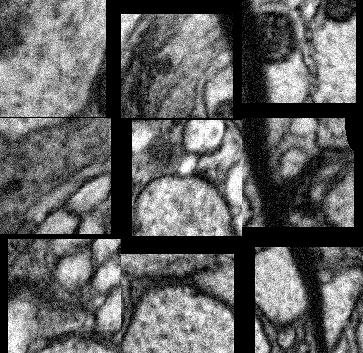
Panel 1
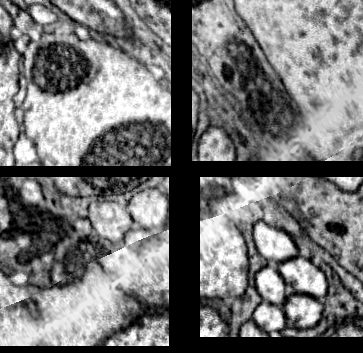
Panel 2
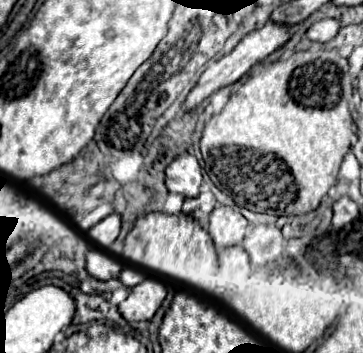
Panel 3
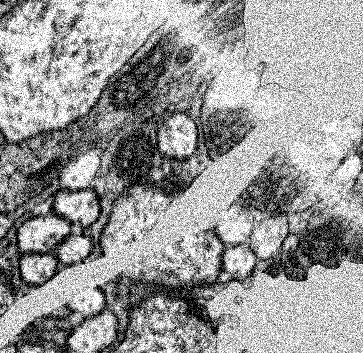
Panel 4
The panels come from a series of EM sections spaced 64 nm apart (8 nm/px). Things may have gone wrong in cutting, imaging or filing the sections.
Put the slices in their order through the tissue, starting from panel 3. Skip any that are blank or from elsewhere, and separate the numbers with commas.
3, 1, 2, 4

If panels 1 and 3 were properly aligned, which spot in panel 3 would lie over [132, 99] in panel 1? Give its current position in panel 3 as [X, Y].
[135, 120]

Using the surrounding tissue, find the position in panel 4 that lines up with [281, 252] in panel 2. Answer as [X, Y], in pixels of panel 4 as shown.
[73, 211]

